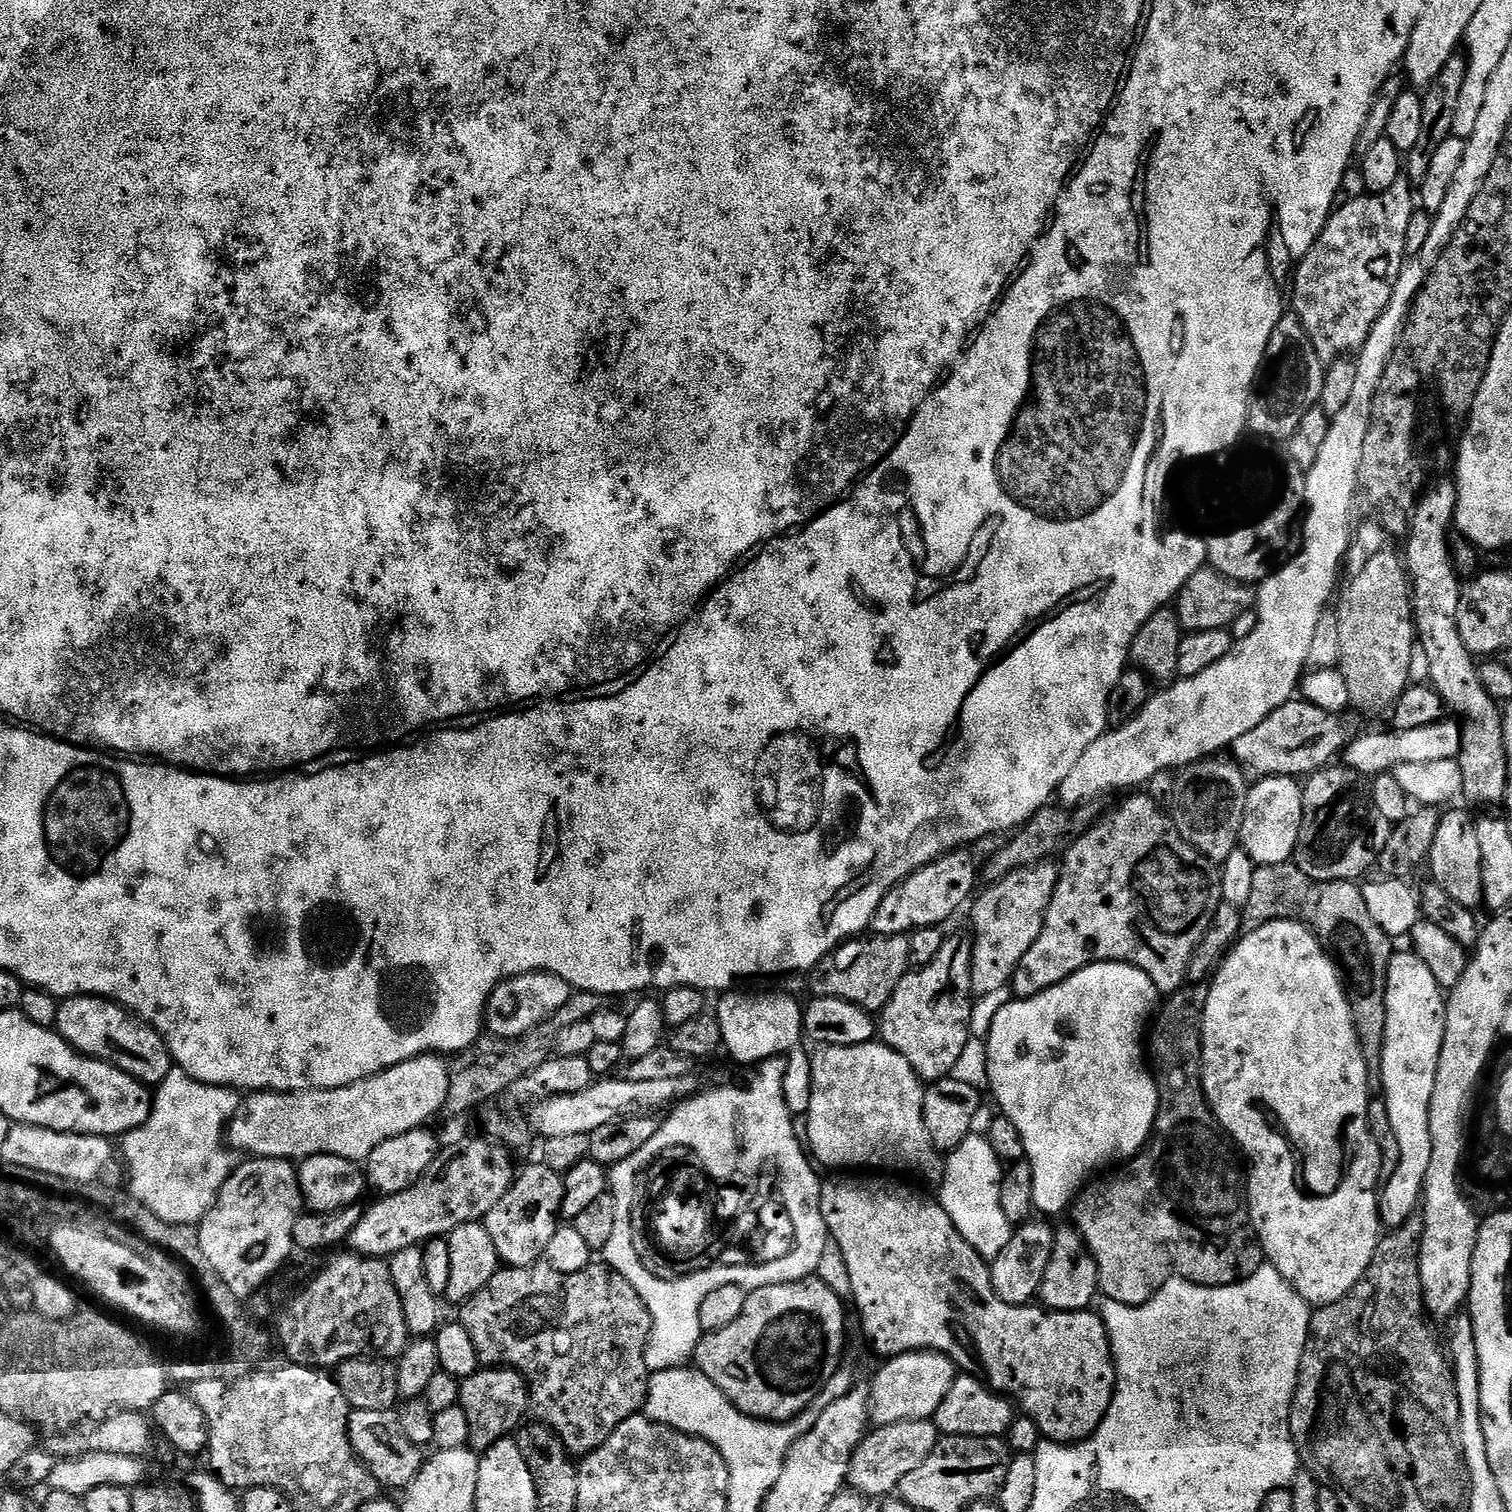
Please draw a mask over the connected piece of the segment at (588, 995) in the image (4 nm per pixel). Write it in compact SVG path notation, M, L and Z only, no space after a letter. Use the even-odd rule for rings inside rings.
M573 991L570 1002L564 1003L562 1010L558 1010L551 1020L542 1022L525 1036L511 1040L481 1034L466 1051L459 1053L460 1072L458 1070L452 1072L446 1112L452 1116L460 1116L471 1108L483 1109L489 1102L503 1096L511 1084L524 1076L529 1076L538 1066L556 1056L558 1037L562 1035L562 1030L566 1030L566 1026L574 1026L574 1022L596 1018L596 1015L603 1010L604 1004L606 1004L605 997L599 996L597 992Z

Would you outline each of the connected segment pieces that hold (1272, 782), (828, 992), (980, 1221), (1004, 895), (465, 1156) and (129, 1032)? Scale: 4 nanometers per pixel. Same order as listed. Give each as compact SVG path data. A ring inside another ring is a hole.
M1265 776L1257 779L1248 790L1239 847L1250 854L1258 866L1289 863L1296 854L1303 813L1304 790L1299 779L1290 776Z
M861 935L845 940L839 948L829 952L816 964L807 977L811 995L822 998L842 998L854 1006L879 1014L890 1002L898 982L910 970L910 942L908 936Z
M987 1135L967 1136L963 1142L947 1153L946 1163L942 1169L944 1181L940 1184L938 1199L940 1205L950 1214L958 1234L978 1250L983 1260L991 1262L1002 1254L1006 1242L1010 1242L1014 1225L1002 1214L1002 1178L1005 1165L994 1154L994 1146L990 1146Z
M1045 862L1014 870L1002 879L989 883L989 888L975 897L971 905L973 908L970 929L970 982L973 997L979 998L1011 985L1012 975L1022 962L1026 950L1030 950L1038 934L1042 934L1044 911L1050 906L1056 883L1060 880L1061 869L1054 865L1055 863Z
M477 1134L472 1136L469 1140L460 1140L457 1144L441 1147L440 1151L436 1153L436 1157L433 1158L431 1166L424 1172L422 1178L418 1178L418 1182L414 1182L414 1186L410 1186L406 1190L402 1190L398 1194L393 1196L386 1196L377 1199L377 1204L367 1205L364 1211L364 1217L358 1222L358 1226L354 1226L354 1230L348 1235L346 1244L355 1255L358 1256L374 1256L377 1258L390 1258L398 1250L406 1250L407 1248L414 1248L423 1245L425 1242L434 1240L437 1238L447 1237L448 1233L453 1232L460 1224L466 1222L474 1222L475 1220L483 1221L486 1214L490 1214L490 1210L494 1210L494 1206L498 1206L498 1202L502 1202L502 1198L510 1190L512 1181L516 1179L518 1175L517 1165L512 1165L513 1153L509 1149L505 1148L502 1144L497 1144L491 1139L485 1138L483 1135Z
M70 996L60 1000L55 1031L83 1056L104 1060L145 1086L159 1086L171 1073L174 1061L159 1032L119 1004L103 996Z

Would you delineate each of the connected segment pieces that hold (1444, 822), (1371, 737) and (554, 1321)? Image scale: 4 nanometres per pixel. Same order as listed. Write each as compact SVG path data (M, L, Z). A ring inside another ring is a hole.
M1453 807L1440 820L1440 825L1434 828L1434 846L1426 861L1427 867L1432 867L1431 879L1454 902L1462 902L1464 908L1479 909L1482 904L1482 850L1478 846L1478 825L1472 821L1472 816L1462 809Z
M1445 718L1430 726L1418 726L1418 730L1368 732L1345 747L1342 753L1343 763L1359 772L1361 776L1371 778L1379 772L1391 773L1406 762L1455 760L1458 756L1458 724L1455 719L1452 719L1453 721L1451 719Z
M546 1262L531 1264L525 1268L501 1267L500 1271L494 1274L494 1278L490 1278L490 1282L486 1282L486 1286L482 1286L482 1290L478 1290L478 1294L474 1294L474 1298L470 1298L468 1303L463 1305L462 1312L464 1312L463 1326L470 1334L470 1338L474 1338L474 1346L478 1350L481 1365L503 1366L522 1373L525 1382L528 1383L531 1415L539 1423L552 1429L564 1443L564 1449L573 1457L585 1458L598 1450L614 1434L615 1428L620 1423L626 1422L627 1419L637 1415L643 1409L650 1377L644 1357L644 1347L652 1332L652 1319L638 1290L634 1290L634 1286L630 1286L630 1282L626 1282L626 1278L622 1278L603 1263L593 1263L586 1270L578 1270L578 1274L562 1274L551 1268Z

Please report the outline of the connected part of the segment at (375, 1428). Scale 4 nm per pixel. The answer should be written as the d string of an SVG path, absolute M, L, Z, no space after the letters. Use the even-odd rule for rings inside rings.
M355 1410L348 1417L350 1446L356 1451L356 1458L374 1474L376 1481L385 1489L407 1489L422 1470L426 1459L421 1445L410 1442L402 1430L399 1415L392 1410Z

